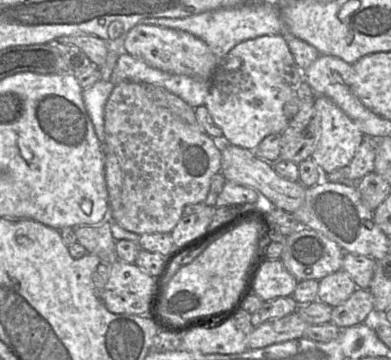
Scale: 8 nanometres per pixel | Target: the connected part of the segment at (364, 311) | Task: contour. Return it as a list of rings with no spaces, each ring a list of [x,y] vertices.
[[[357,288],[343,304],[332,309],[331,323],[344,329],[364,322],[374,309],[374,298],[369,290]]]

